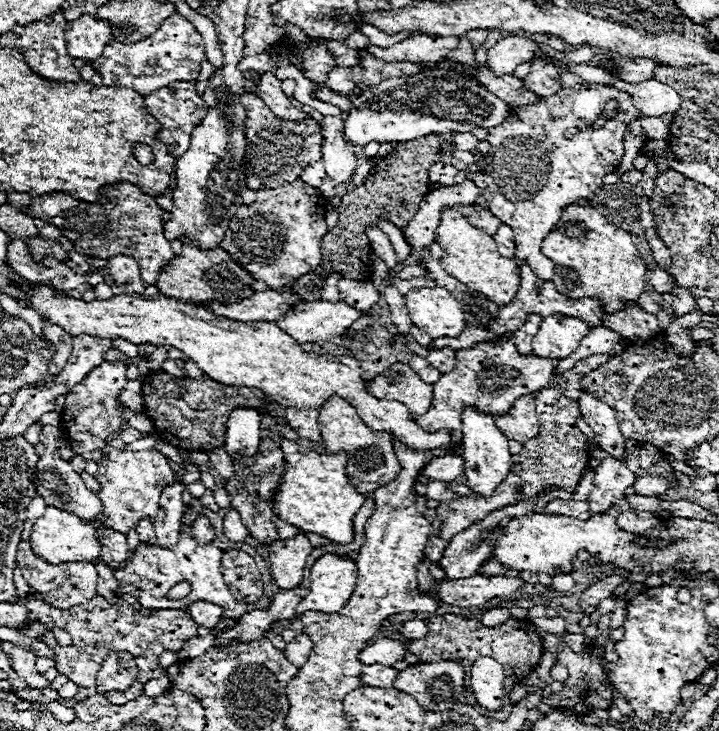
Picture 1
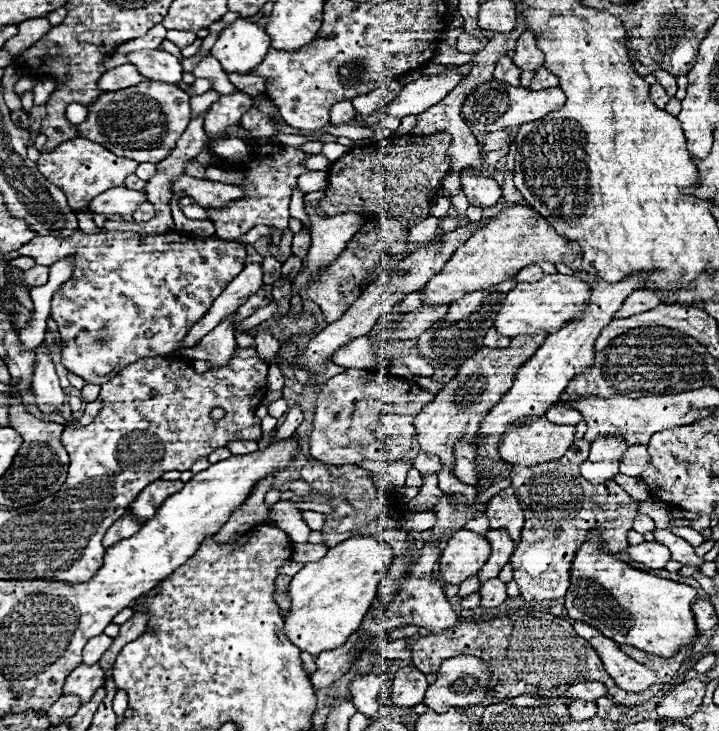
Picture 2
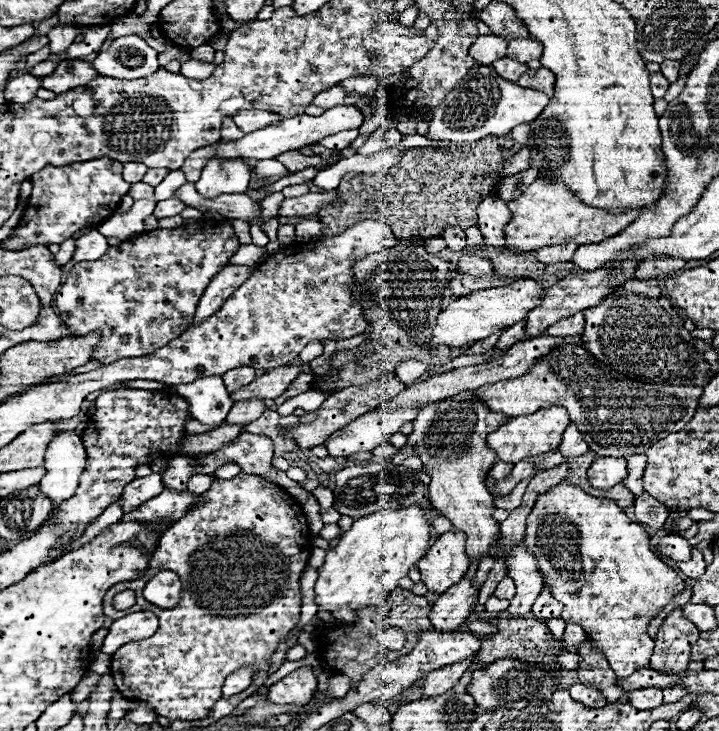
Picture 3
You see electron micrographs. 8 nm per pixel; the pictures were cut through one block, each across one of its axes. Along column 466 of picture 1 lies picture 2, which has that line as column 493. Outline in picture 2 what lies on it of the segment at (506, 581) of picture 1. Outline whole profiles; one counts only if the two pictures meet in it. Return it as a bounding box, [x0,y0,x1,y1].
[480,578,508,608]

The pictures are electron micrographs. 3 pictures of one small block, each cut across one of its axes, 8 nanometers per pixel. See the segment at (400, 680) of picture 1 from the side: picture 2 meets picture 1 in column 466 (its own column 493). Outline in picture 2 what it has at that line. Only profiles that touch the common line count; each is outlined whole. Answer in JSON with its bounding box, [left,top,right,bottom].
[422,656,494,712]

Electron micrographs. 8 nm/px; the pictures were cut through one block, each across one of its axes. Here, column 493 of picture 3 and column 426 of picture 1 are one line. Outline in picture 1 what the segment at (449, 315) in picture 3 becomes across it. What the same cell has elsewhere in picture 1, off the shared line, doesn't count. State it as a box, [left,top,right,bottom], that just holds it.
[406,288,464,338]

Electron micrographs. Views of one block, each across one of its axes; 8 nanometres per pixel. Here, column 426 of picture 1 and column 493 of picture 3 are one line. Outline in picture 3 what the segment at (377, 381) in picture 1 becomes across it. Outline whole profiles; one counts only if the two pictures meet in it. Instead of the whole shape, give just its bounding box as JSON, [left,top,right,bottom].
[474,346,702,458]

